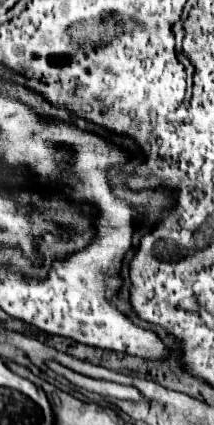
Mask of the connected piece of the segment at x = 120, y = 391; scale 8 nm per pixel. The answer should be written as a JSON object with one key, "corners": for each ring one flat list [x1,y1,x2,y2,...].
{"corners":[[47,362,47,366,49,366,51,370,55,370,57,374,65,376,65,378,67,378,69,382,73,382,75,386,87,388,87,390,91,390,91,392,99,392,99,394,103,394,103,396,113,396,113,398,131,400,131,402,143,402,143,400,147,400,147,398,145,398,137,388,133,388,133,386,121,386,121,384,115,384,115,382,97,380,97,378,93,380,93,378,81,376,81,374,73,372,73,370,69,370,69,368,57,364,57,362]]}

